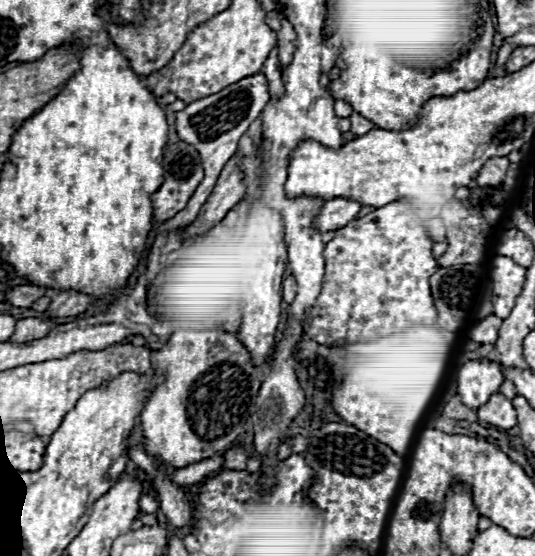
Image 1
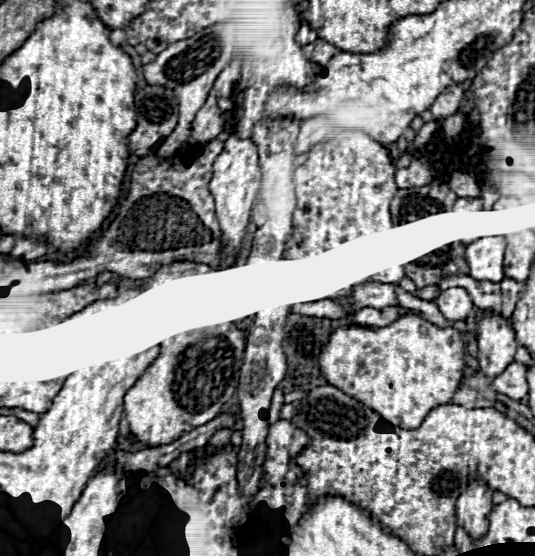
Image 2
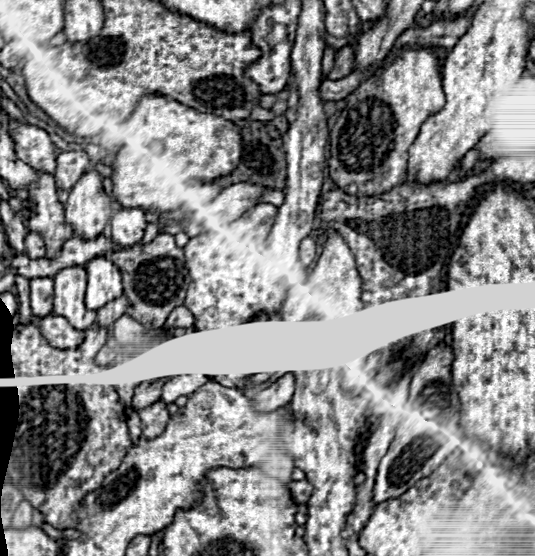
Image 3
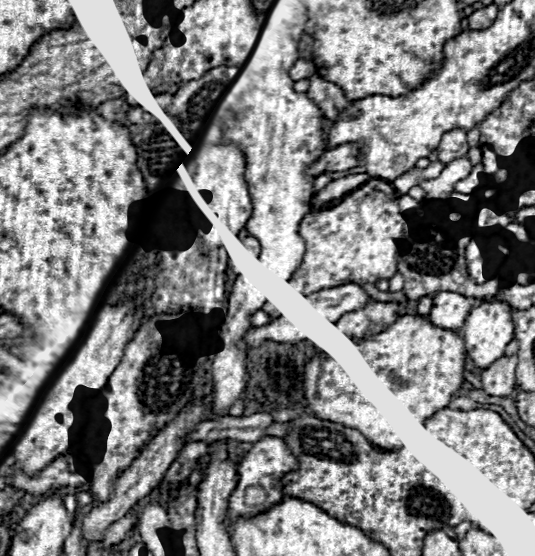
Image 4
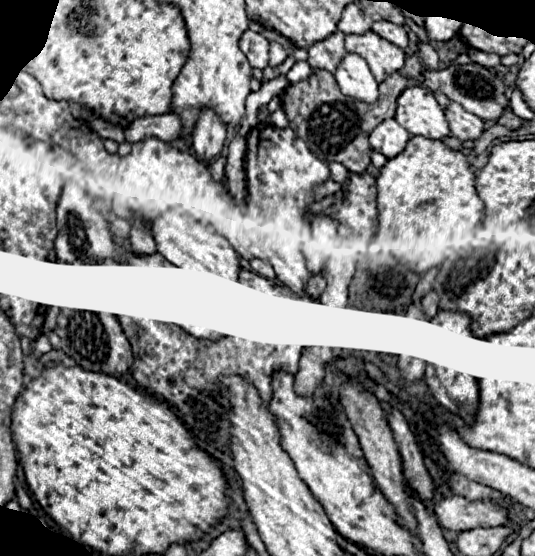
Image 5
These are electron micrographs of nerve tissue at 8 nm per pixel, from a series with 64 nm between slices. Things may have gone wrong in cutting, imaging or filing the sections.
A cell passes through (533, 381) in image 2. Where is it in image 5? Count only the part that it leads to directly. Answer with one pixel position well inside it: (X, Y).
(508, 118)

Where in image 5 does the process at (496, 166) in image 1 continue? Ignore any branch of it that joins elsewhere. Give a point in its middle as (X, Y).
(255, 45)

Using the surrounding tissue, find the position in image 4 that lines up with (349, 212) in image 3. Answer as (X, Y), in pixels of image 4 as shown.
(192, 298)

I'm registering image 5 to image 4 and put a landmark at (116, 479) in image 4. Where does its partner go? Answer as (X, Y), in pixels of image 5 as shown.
(391, 524)

